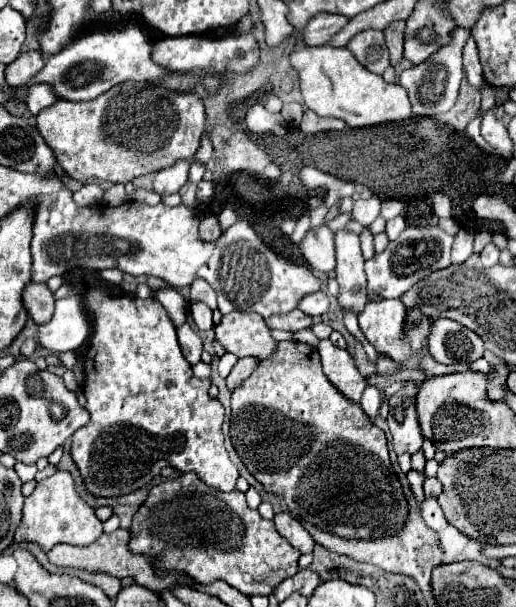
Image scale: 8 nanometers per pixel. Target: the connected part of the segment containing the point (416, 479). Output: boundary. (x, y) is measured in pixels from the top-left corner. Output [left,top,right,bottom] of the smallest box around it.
[407,470,425,504]

